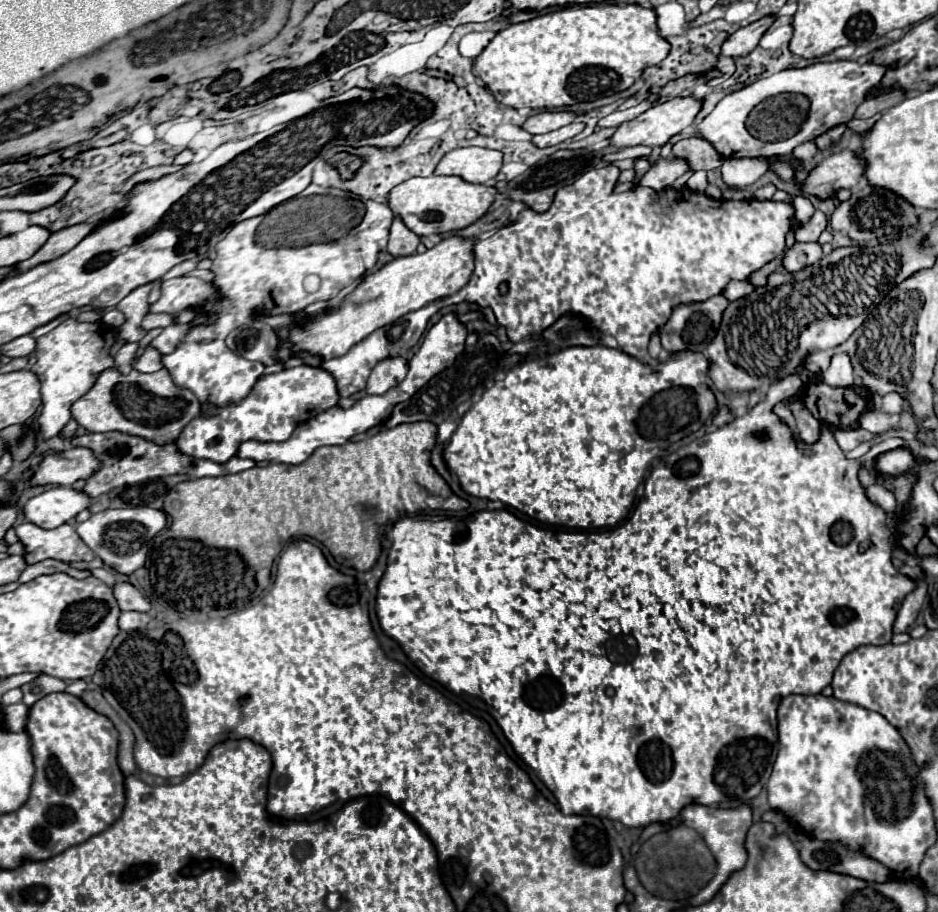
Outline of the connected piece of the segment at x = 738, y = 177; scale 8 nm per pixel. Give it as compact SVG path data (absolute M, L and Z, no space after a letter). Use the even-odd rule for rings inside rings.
M727 158L721 164L721 178L731 188L747 188L769 168L765 158Z

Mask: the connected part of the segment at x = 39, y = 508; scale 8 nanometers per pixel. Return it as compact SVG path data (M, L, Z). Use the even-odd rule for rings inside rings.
M57 486L31 498L25 504L23 512L29 522L49 530L49 528L57 528L69 522L71 518L75 518L81 510L89 508L91 504L93 504L93 498L83 494L83 490Z

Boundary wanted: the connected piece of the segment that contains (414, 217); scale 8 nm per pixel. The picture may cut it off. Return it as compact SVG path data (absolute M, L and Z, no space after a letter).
M427 176L427 178L409 178L399 186L393 186L387 198L387 206L417 236L429 236L429 234L455 232L473 224L487 212L495 194L497 190L493 186L469 184L457 176Z

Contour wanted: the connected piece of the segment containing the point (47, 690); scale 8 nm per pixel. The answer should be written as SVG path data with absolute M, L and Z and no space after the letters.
M39 674L35 680L27 682L21 686L21 692L23 692L23 704L27 706L33 706L39 698L43 698L45 694L51 694L51 692L65 692L65 682L59 680L59 678L53 678L53 676L47 676L47 674Z

